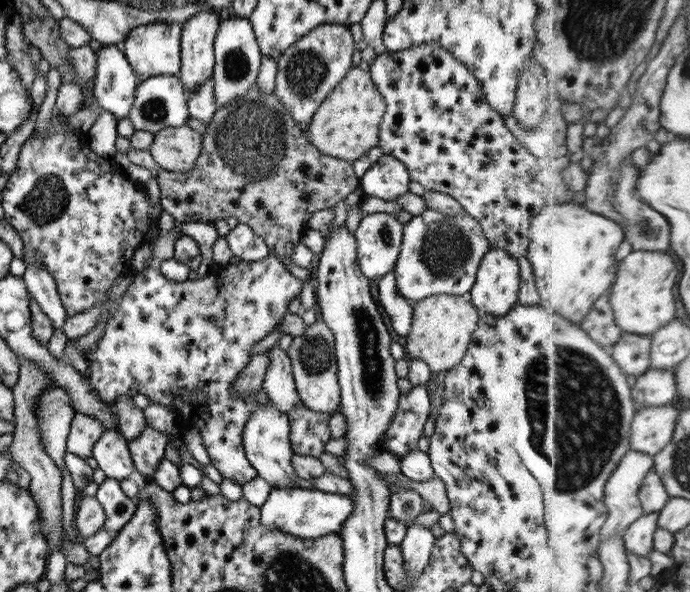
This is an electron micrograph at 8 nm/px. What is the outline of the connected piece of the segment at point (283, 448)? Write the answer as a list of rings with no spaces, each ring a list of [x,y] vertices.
[[[268,402],[254,411],[244,425],[242,433],[242,448],[250,465],[256,469],[258,477],[272,485],[274,489],[293,486],[297,474],[292,468],[293,450],[290,442],[290,423],[286,413],[282,413]]]

